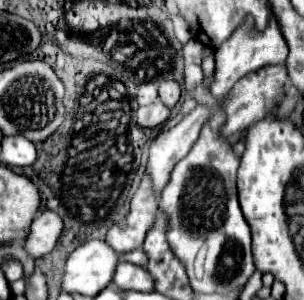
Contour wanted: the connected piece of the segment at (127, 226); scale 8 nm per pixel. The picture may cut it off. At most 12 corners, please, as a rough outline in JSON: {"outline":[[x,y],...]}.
{"outline":[[148,179],[130,201],[130,213],[108,229],[116,253],[142,247],[156,217],[158,199]]}

